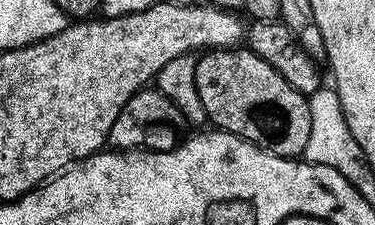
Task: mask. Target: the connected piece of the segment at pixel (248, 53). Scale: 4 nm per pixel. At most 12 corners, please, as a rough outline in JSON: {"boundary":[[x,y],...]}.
{"boundary":[[248,48],[197,58],[208,121],[284,158],[304,155],[311,112]]}

